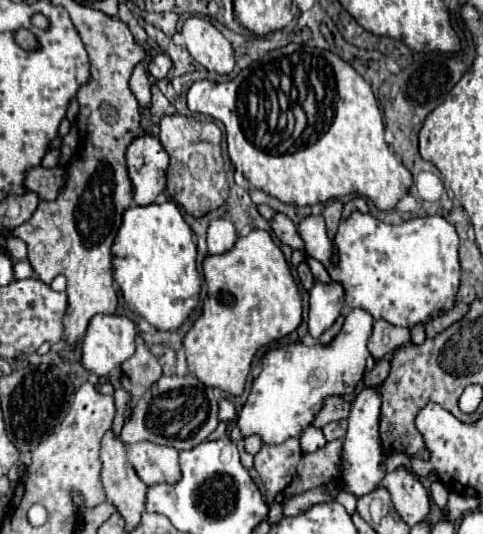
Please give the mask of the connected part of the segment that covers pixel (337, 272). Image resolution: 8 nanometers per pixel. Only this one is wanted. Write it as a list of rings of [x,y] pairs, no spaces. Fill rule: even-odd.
[[[352,212],[350,218],[346,218],[336,234],[336,246],[340,250],[340,264],[334,266],[330,262],[332,256],[332,240],[326,234],[324,216],[322,214],[310,214],[298,224],[298,232],[302,240],[306,242],[306,254],[310,258],[316,258],[324,264],[330,278],[340,282],[346,290],[346,304],[350,308],[364,308],[368,310],[374,320],[386,320],[394,326],[406,326],[412,328],[414,324],[422,324],[430,320],[432,316],[440,314],[442,310],[448,310],[454,306],[454,296],[458,292],[460,284],[460,262],[458,262],[458,234],[450,222],[446,222],[442,216],[424,216],[424,218],[412,218],[408,222],[402,222],[398,226],[384,224],[376,220],[370,214]]]

